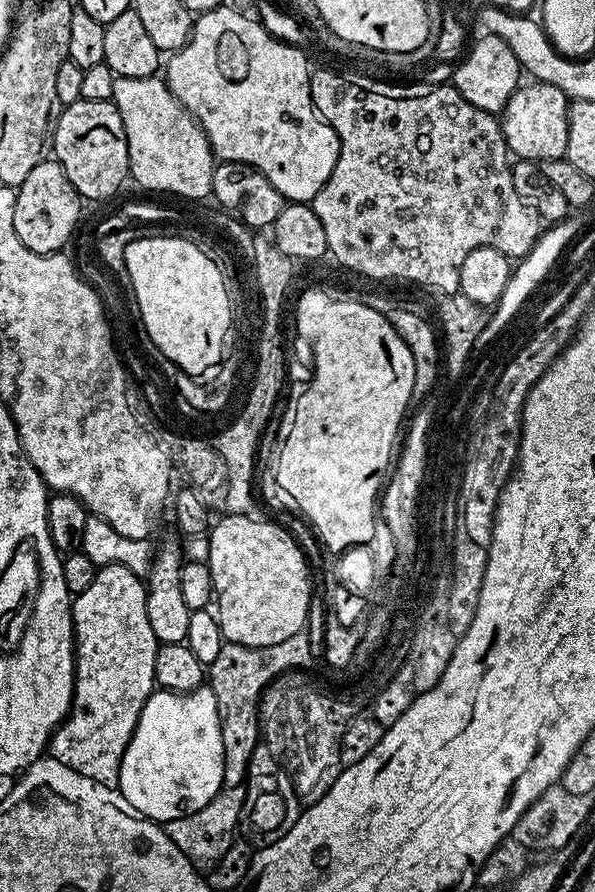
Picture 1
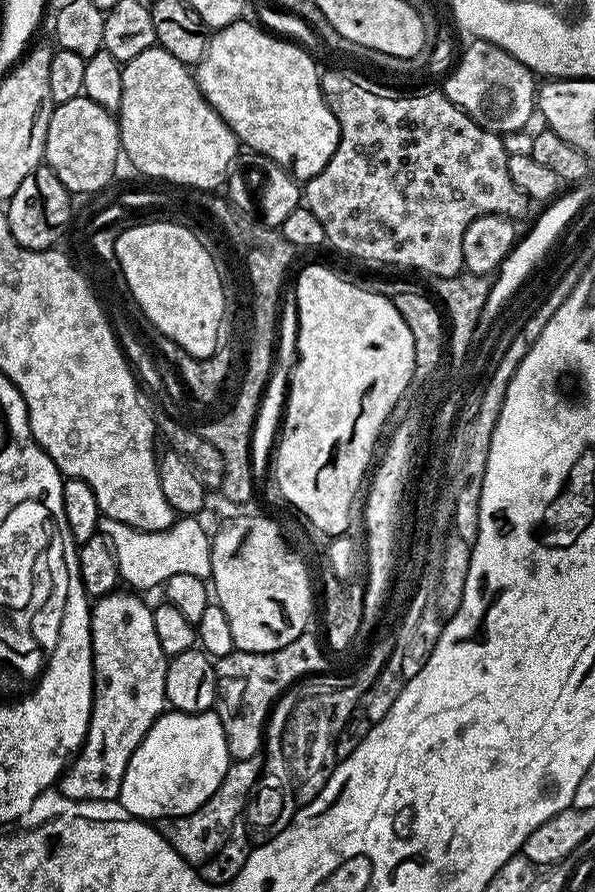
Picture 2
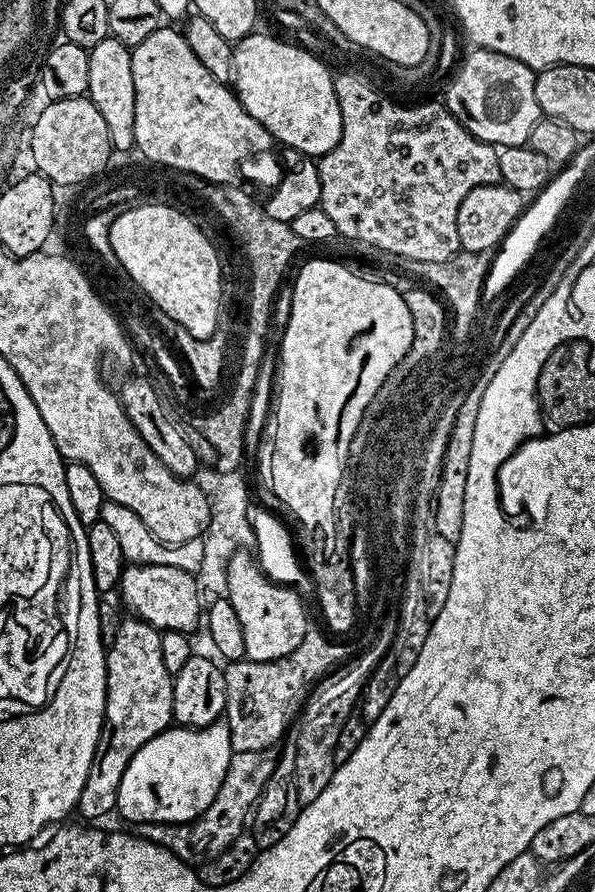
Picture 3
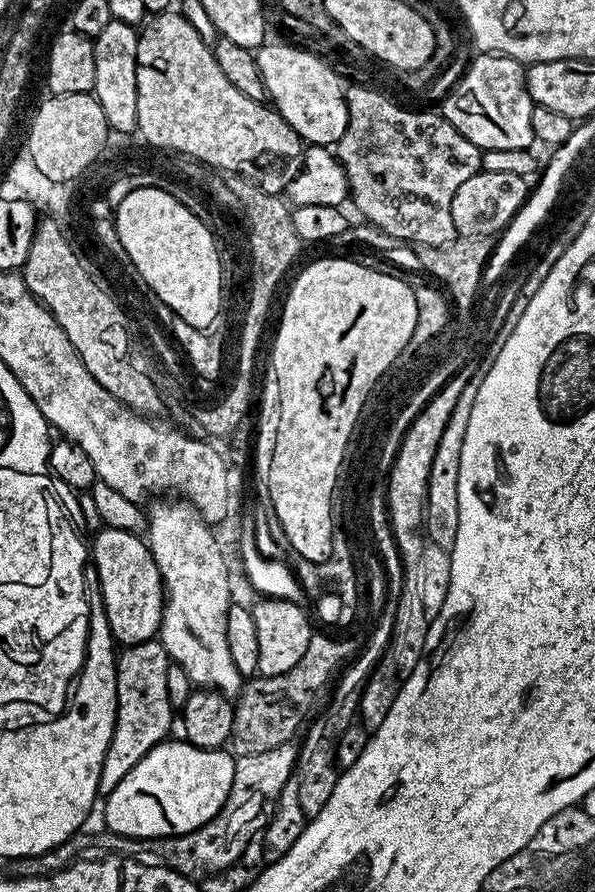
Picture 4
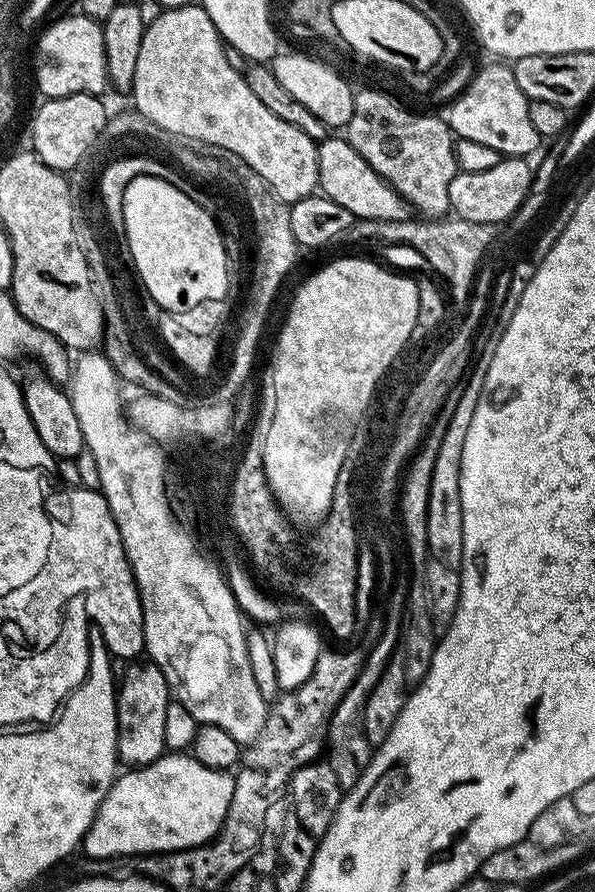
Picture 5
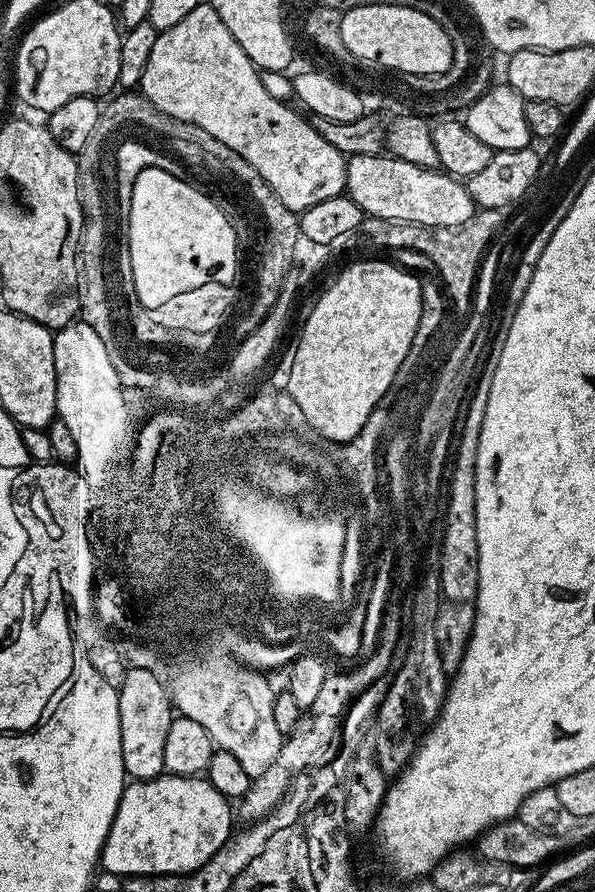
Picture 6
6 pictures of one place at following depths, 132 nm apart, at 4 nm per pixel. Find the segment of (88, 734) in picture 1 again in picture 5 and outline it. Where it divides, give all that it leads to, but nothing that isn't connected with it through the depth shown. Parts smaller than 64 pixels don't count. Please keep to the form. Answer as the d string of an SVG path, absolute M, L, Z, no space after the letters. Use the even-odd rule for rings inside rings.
M132 662L127 665L124 677L119 677L116 694L116 754L119 763L142 768L165 755L166 706L170 703L168 683L151 662Z

